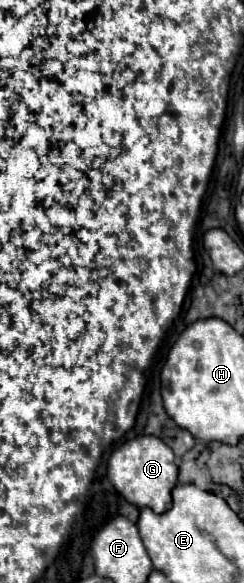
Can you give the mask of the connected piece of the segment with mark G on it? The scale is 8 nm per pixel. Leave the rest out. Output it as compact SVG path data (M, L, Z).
M139 436L131 442L125 442L117 450L113 450L107 462L107 478L115 486L115 490L131 504L145 508L149 506L153 512L163 514L171 508L171 490L177 484L179 466L175 464L173 450L155 436Z

